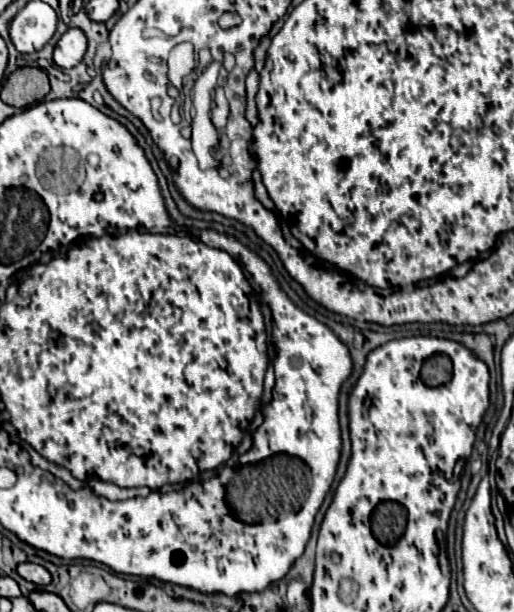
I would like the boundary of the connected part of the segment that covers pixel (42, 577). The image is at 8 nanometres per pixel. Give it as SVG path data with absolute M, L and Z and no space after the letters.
M23 562L23 564L19 564L19 566L17 566L17 572L19 572L25 580L29 580L29 582L33 582L33 584L37 584L37 586L45 586L45 584L51 582L51 574L49 574L43 566L33 564L33 562Z

